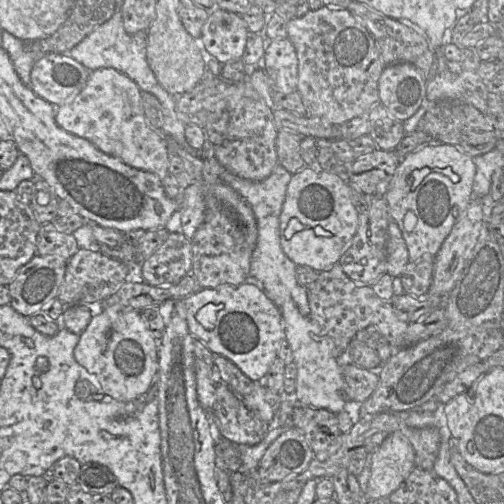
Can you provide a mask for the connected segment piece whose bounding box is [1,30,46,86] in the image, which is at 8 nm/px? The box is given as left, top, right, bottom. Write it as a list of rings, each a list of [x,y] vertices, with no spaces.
[[[2,30],[1,47],[7,52],[14,69],[21,81],[30,84],[30,73],[35,61],[46,54],[33,54],[29,51],[27,42],[14,37],[6,30]]]

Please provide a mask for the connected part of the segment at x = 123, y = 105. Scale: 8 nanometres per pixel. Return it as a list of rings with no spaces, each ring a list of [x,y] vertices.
[[[113,68],[93,70],[80,92],[56,107],[55,122],[66,132],[87,139],[103,153],[163,179],[168,174],[169,166],[167,136],[148,124],[141,93],[134,81]]]

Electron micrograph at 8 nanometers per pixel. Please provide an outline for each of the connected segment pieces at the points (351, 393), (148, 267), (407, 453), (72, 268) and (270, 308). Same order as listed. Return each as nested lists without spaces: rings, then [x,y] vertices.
[[[350,363],[342,367],[349,400],[361,404],[364,403],[370,398],[378,386],[378,371],[364,370]]]
[[[169,233],[166,241],[142,264],[145,283],[166,287],[179,282],[192,271],[191,240],[183,233]]]
[[[395,432],[382,442],[382,444],[369,456],[370,477],[365,496],[367,500],[385,498],[399,488],[411,471],[415,468],[415,453],[407,438]]]
[[[79,248],[67,261],[64,280],[57,298],[65,305],[101,302],[114,294],[129,279],[129,267],[121,261],[110,258],[101,251]]]
[[[247,277],[242,284],[222,284],[201,289],[180,300],[186,308],[189,332],[214,354],[233,362],[254,382],[260,382],[278,358],[285,338],[284,321],[279,308],[265,295],[258,282]]]

